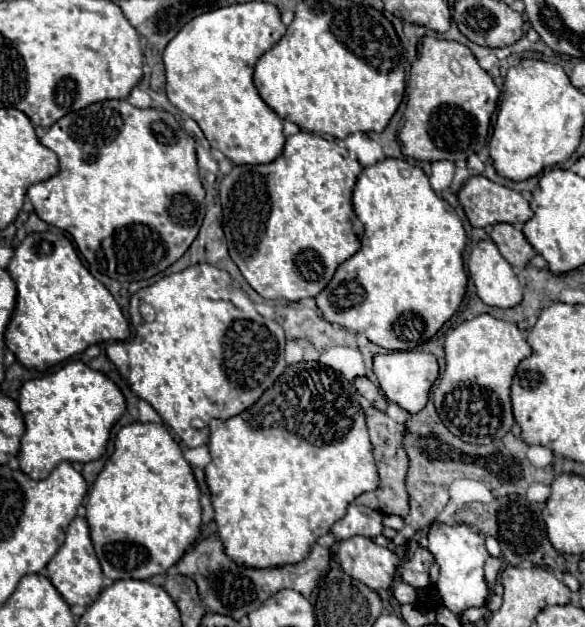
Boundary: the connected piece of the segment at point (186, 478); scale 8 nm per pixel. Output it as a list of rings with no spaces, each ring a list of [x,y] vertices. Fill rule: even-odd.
[[[130,423],[118,433],[114,447],[112,457],[88,493],[86,521],[90,525],[90,537],[108,579],[150,579],[176,565],[186,549],[200,537],[200,489],[180,445],[162,423]]]

